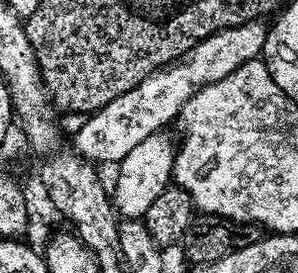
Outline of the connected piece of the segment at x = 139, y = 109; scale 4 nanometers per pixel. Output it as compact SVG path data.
M255 20L235 28L224 28L211 34L203 42L199 42L182 59L162 68L159 72L152 72L147 78L143 78L143 82L139 82L139 86L127 90L127 94L119 94L119 98L107 102L107 106L103 106L86 119L89 121L73 136L72 147L77 155L84 156L86 160L96 162L98 165L116 165L127 154L131 154L131 150L135 150L135 146L139 146L143 138L158 135L164 129L161 128L164 124L169 124L172 120L174 123L180 117L186 102L203 86L211 82L219 82L219 78L227 78L227 74L239 70L239 66L258 59L265 51L266 31L266 25Z

